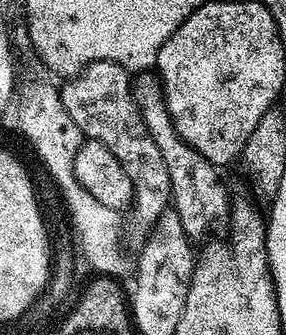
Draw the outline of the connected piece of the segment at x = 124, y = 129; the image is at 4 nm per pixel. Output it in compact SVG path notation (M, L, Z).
M92 61L63 85L66 86L61 86L60 96L64 111L72 115L72 123L80 127L83 138L104 143L104 147L108 147L108 151L112 151L112 155L120 159L120 167L124 167L128 179L132 181L134 221L144 231L149 230L156 223L156 219L160 219L163 211L171 208L170 184L168 183L168 167L164 167L164 159L160 157L160 147L156 147L156 139L152 139L152 135L148 133L148 127L144 125L144 119L138 110L132 88L131 70L111 61Z

